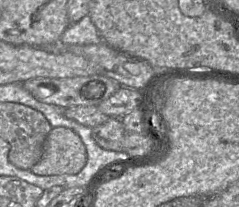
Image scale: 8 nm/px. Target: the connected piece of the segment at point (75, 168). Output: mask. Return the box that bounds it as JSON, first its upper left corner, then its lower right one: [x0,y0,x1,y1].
[30,129,87,176]

